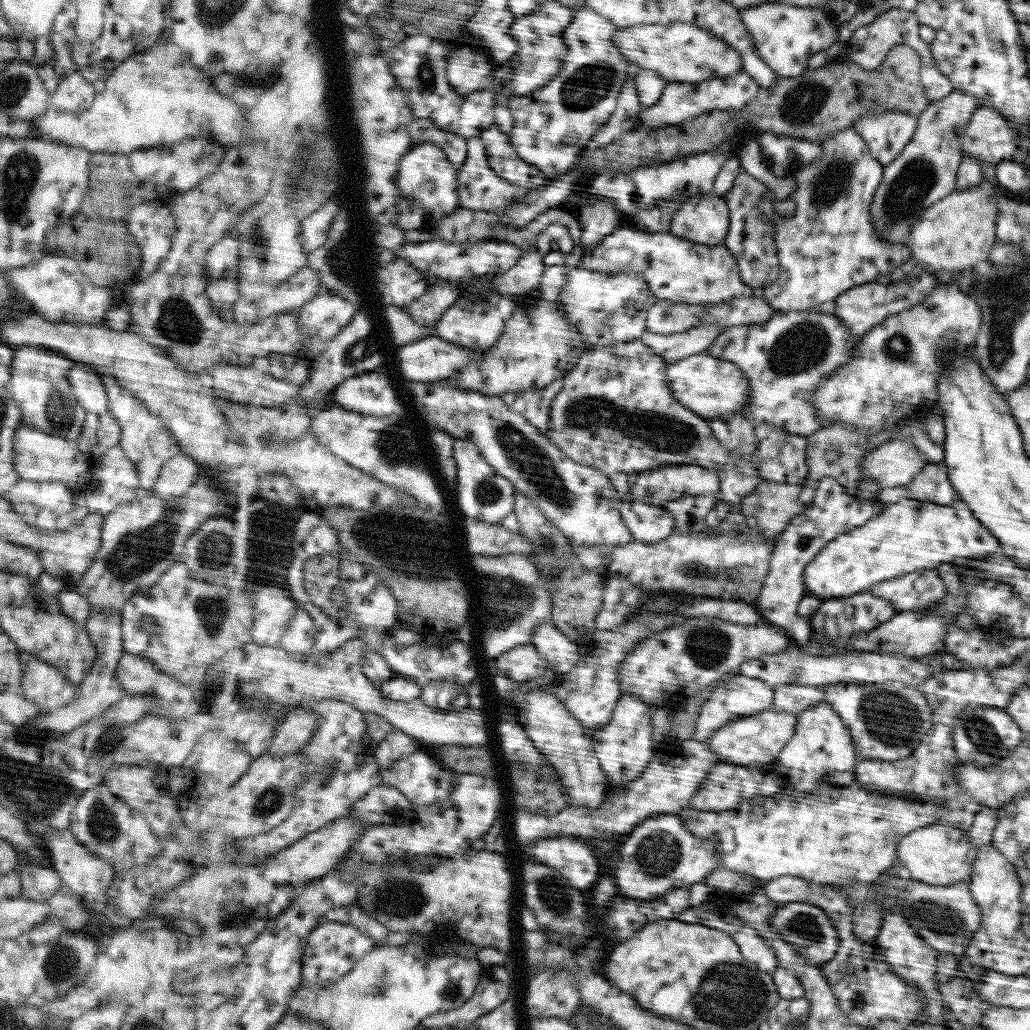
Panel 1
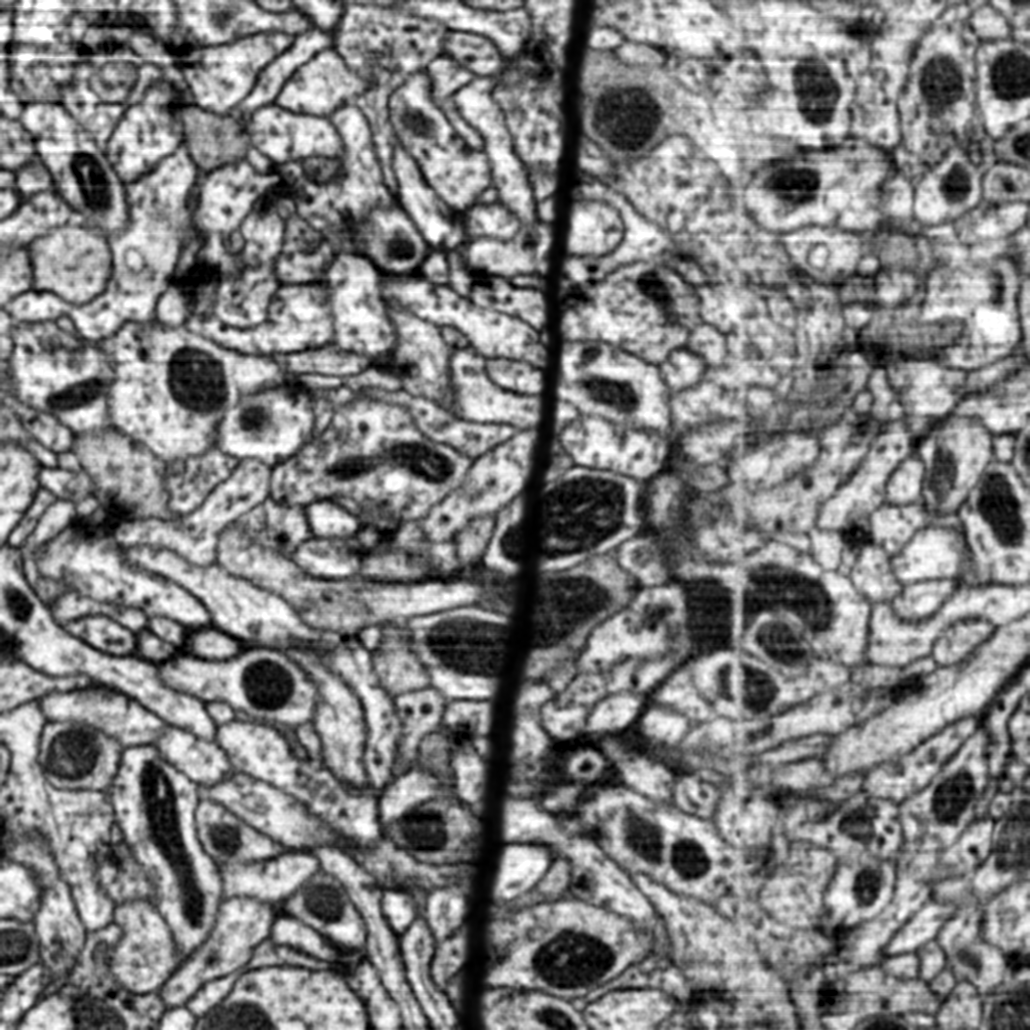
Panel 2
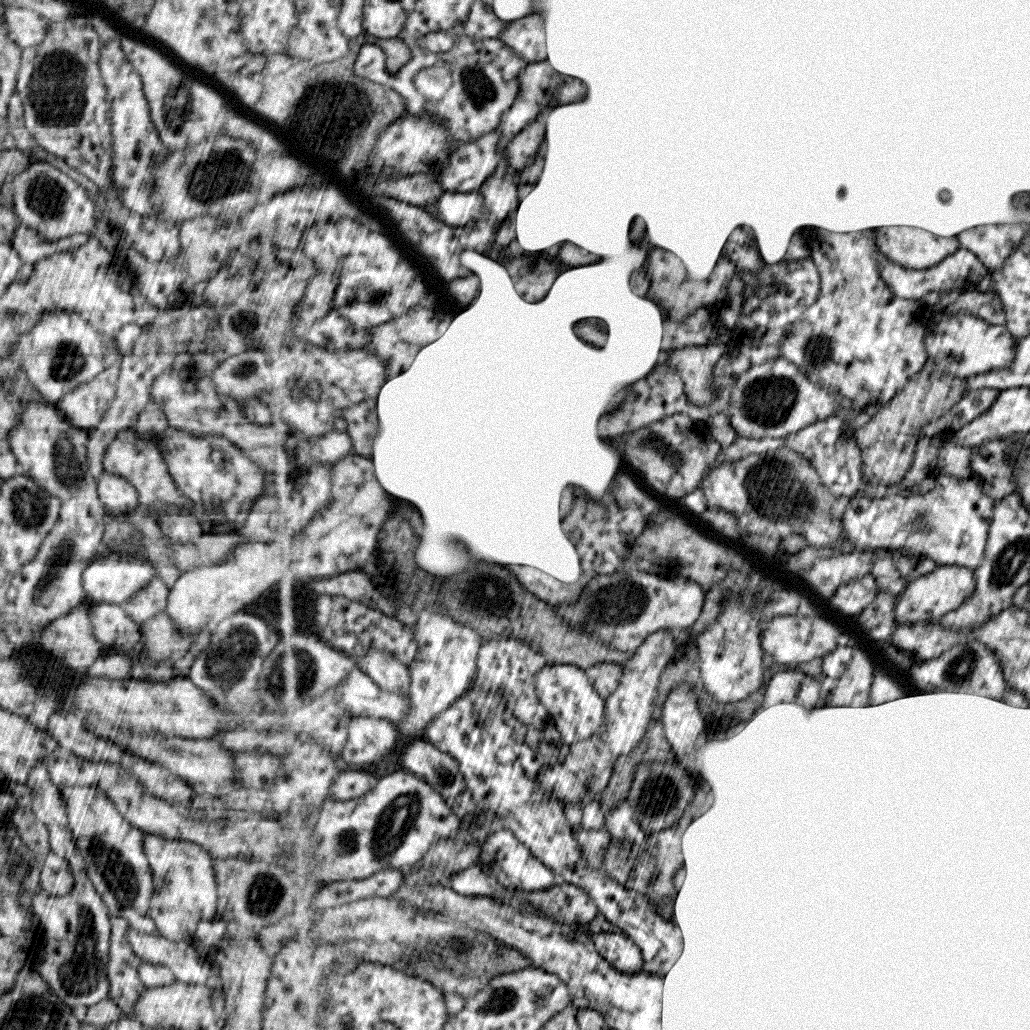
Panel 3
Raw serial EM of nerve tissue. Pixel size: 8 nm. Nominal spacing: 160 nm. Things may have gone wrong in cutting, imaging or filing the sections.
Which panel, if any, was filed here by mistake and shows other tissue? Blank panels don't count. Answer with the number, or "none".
none

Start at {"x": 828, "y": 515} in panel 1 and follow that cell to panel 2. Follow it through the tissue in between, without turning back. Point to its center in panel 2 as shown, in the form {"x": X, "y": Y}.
{"x": 193, "y": 537}

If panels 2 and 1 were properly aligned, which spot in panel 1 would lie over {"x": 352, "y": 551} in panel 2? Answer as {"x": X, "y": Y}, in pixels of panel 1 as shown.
{"x": 629, "y": 509}

